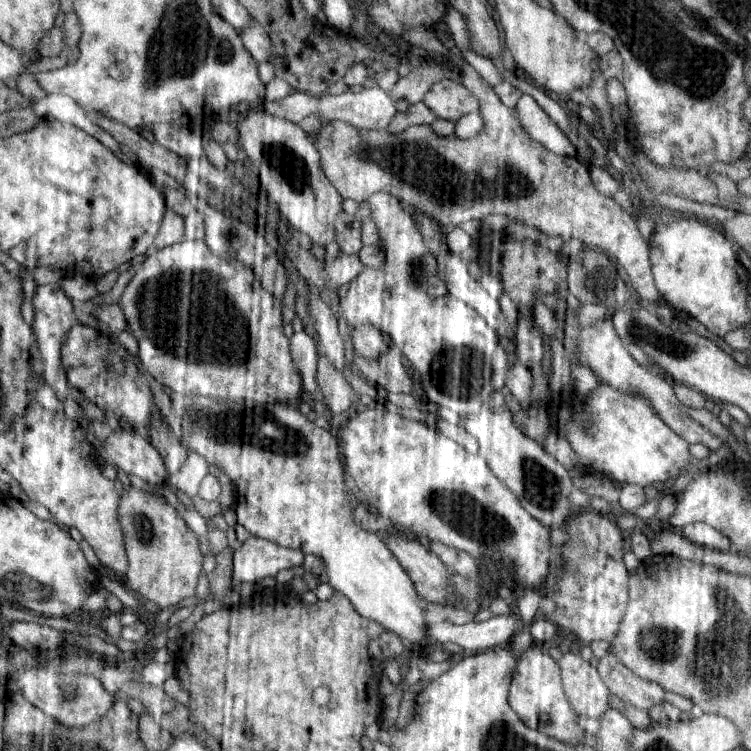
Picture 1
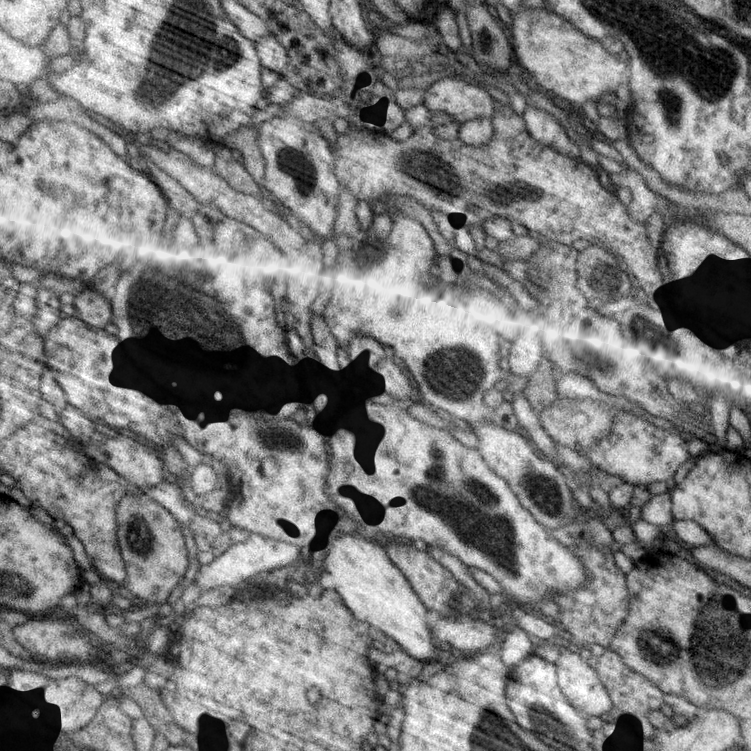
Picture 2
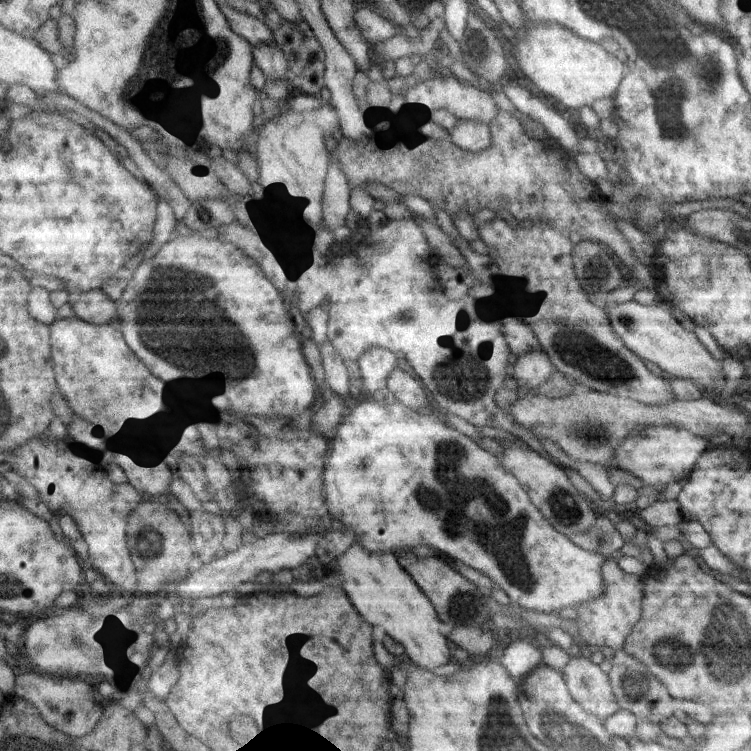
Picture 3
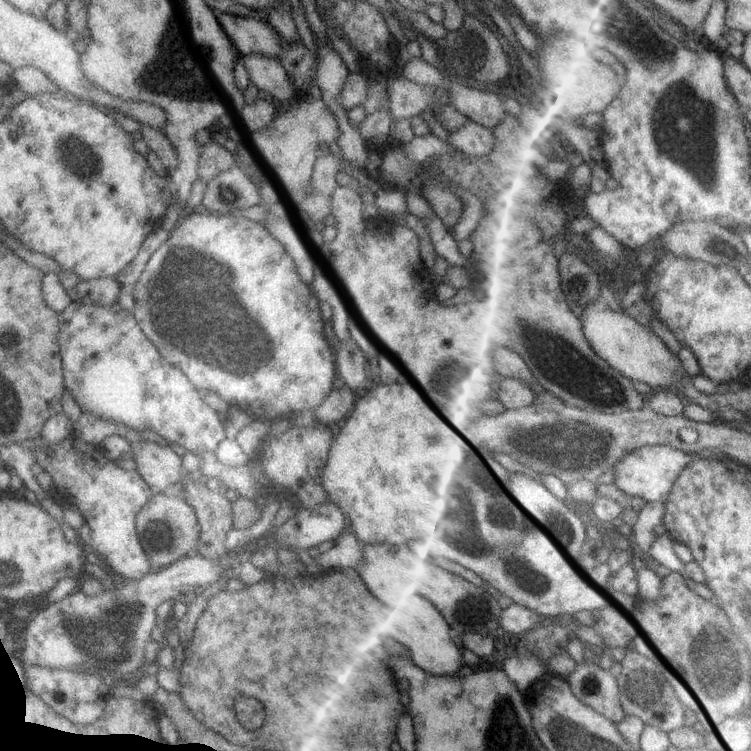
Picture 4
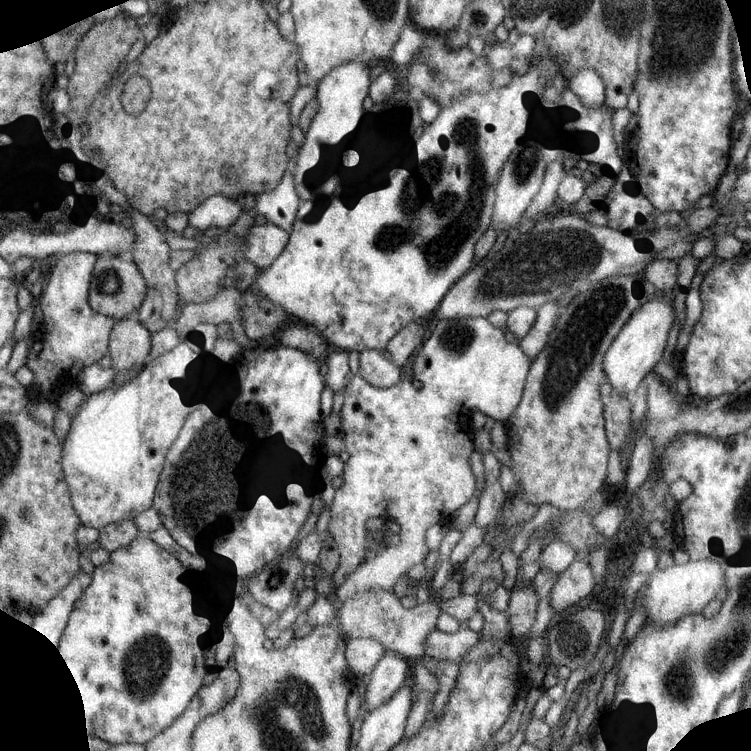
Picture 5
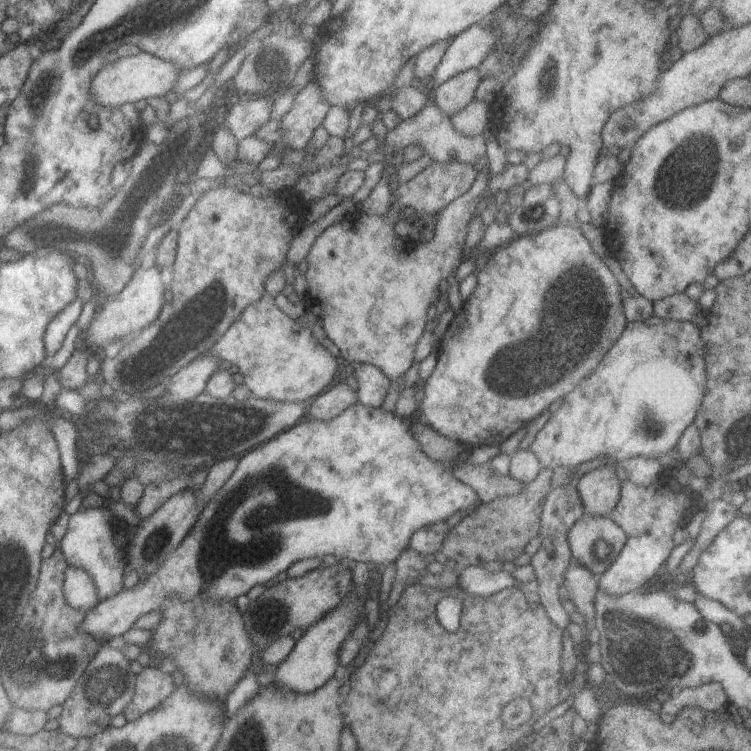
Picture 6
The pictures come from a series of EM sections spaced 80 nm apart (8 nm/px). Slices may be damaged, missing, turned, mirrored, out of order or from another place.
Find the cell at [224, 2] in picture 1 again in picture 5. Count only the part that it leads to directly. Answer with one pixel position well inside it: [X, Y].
[381, 729]

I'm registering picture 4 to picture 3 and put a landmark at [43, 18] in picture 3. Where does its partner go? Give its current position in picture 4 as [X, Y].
[56, 2]

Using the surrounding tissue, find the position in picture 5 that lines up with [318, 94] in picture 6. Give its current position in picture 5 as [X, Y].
[520, 624]

